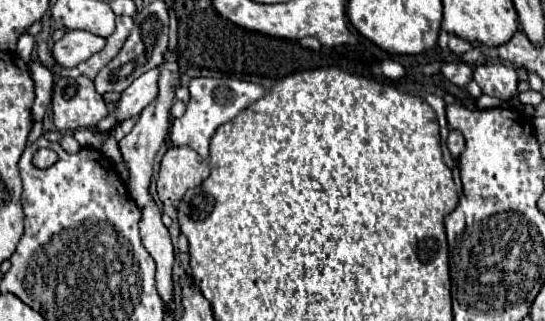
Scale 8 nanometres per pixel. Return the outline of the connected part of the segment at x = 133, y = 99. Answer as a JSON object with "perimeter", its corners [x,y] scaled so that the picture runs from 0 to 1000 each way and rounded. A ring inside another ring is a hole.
{"perimeter":[[[290,212],[272,218],[257,243],[250,243],[224,293],[220,312],[213,318],[213,336],[202,361],[194,361],[176,399],[183,411],[202,411],[213,386],[253,361],[286,299],[290,299]]]}

